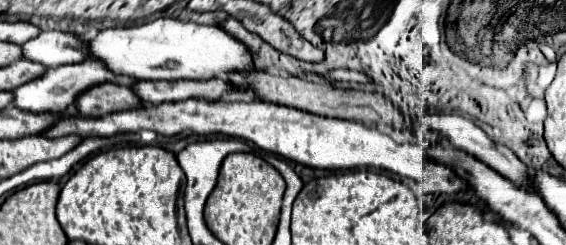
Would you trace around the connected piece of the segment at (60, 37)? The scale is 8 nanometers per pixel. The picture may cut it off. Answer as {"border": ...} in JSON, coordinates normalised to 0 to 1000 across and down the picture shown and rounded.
{"border":[[[78,127],[67,151],[35,184],[39,233],[78,273],[102,273],[145,249],[145,167],[131,135]]]}

